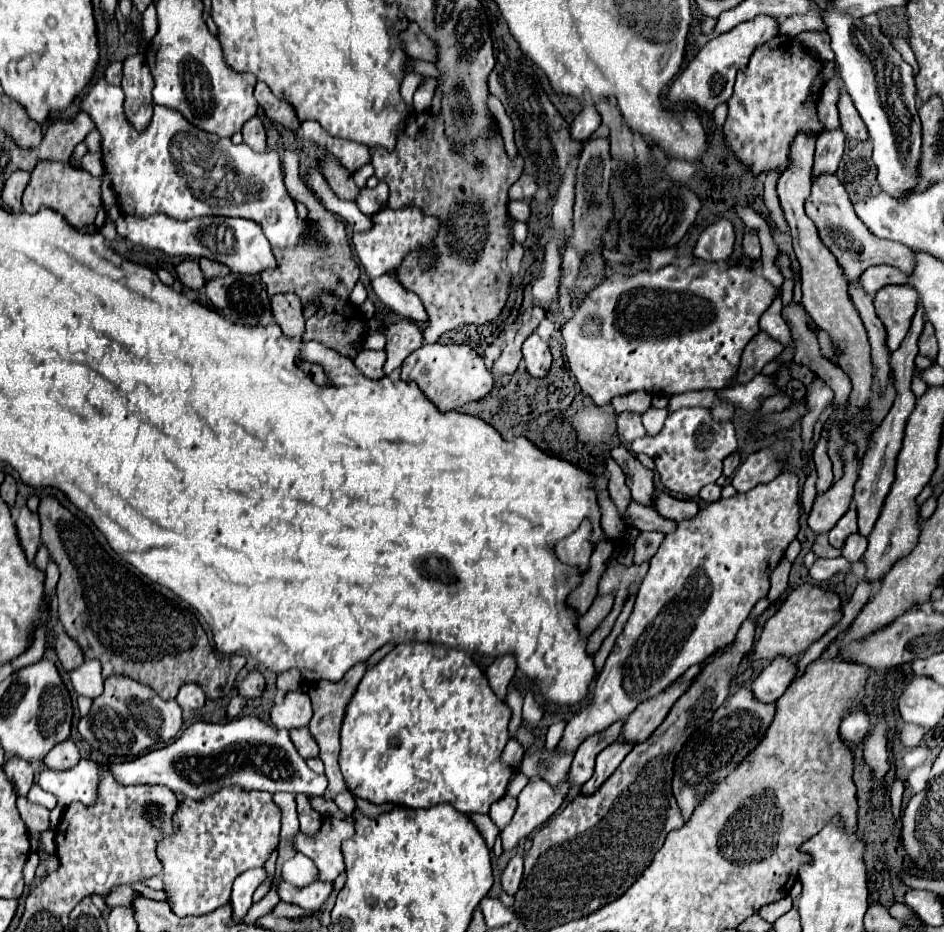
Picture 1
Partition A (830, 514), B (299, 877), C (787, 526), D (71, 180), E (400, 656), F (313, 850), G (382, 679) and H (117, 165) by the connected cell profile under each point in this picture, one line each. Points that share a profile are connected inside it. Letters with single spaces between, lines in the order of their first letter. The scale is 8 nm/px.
A
B
C
D
E G
F
H

